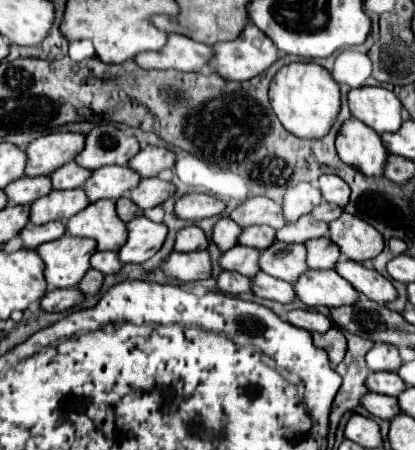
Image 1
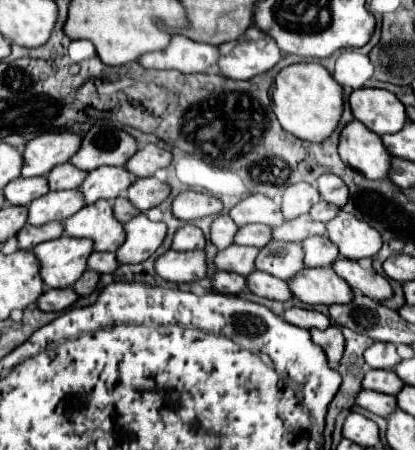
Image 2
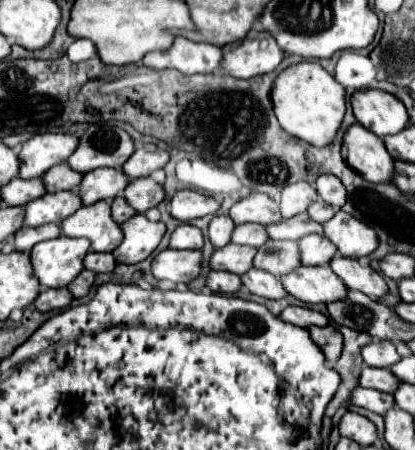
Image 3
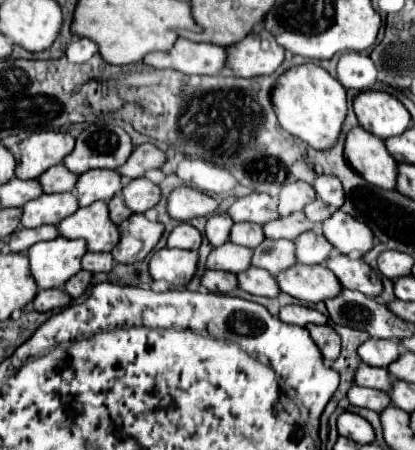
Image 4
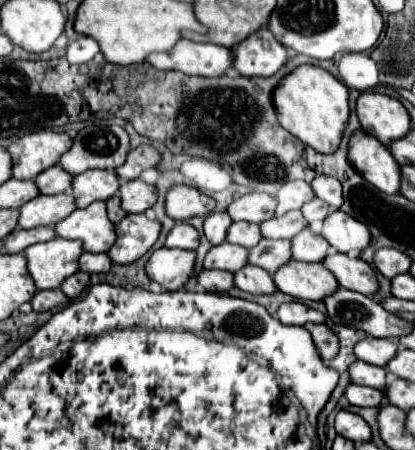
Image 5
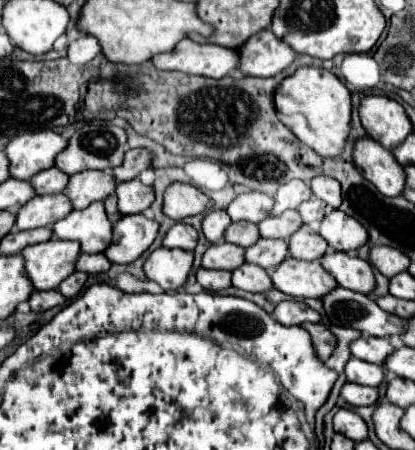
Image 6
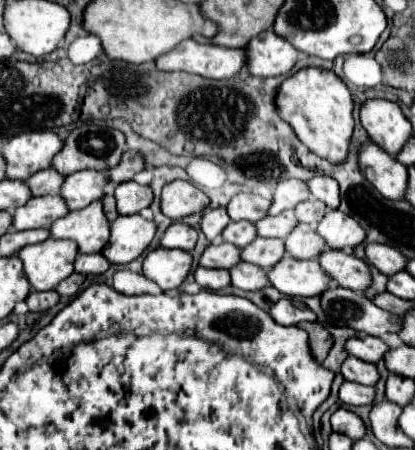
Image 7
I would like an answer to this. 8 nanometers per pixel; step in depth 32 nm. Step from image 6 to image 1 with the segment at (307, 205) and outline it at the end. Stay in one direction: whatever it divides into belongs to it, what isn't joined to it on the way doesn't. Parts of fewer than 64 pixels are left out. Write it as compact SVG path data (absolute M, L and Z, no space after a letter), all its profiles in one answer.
M322 202L320 206L316 206L316 208L312 210L312 216L314 216L316 220L322 220L322 222L334 222L334 220L340 218L342 212L344 212L344 210L342 210L340 206L330 204L330 202Z

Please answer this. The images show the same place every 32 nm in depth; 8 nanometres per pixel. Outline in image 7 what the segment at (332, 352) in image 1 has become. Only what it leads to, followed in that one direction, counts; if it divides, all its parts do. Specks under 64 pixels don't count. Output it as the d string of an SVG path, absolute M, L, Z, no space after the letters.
M304 322L304 324L298 324L298 326L308 332L312 354L314 354L314 358L316 358L318 362L322 362L322 360L328 356L330 348L332 348L332 344L334 344L334 338L332 338L332 336L328 334L328 330L326 330L322 324L318 324L318 322Z

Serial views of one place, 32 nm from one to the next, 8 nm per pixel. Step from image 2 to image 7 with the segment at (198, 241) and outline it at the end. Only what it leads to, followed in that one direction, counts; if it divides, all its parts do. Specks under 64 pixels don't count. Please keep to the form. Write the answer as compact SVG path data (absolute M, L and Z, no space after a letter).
M174 222L162 236L162 248L180 248L180 250L194 250L198 240L198 234L192 226L182 224L182 222Z

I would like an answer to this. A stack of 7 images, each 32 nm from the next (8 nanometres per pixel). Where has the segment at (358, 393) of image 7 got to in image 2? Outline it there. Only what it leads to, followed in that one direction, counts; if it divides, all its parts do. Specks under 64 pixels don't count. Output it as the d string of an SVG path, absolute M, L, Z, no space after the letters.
M362 390L358 394L356 400L358 406L362 406L364 410L376 414L376 416L390 416L396 410L396 398L388 396L388 394L380 394L380 392L372 392L372 390Z

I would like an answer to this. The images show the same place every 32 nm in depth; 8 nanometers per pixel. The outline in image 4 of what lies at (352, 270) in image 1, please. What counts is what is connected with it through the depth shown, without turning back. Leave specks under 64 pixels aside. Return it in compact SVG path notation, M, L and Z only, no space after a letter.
M332 254L328 258L326 266L336 274L336 278L348 290L358 290L370 298L380 296L384 290L380 276L360 258L350 258L344 254Z

